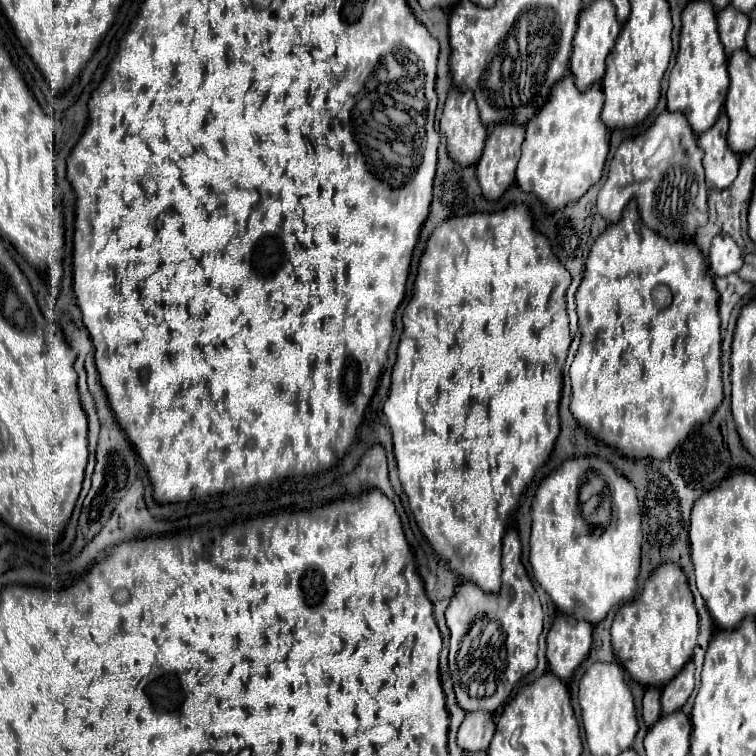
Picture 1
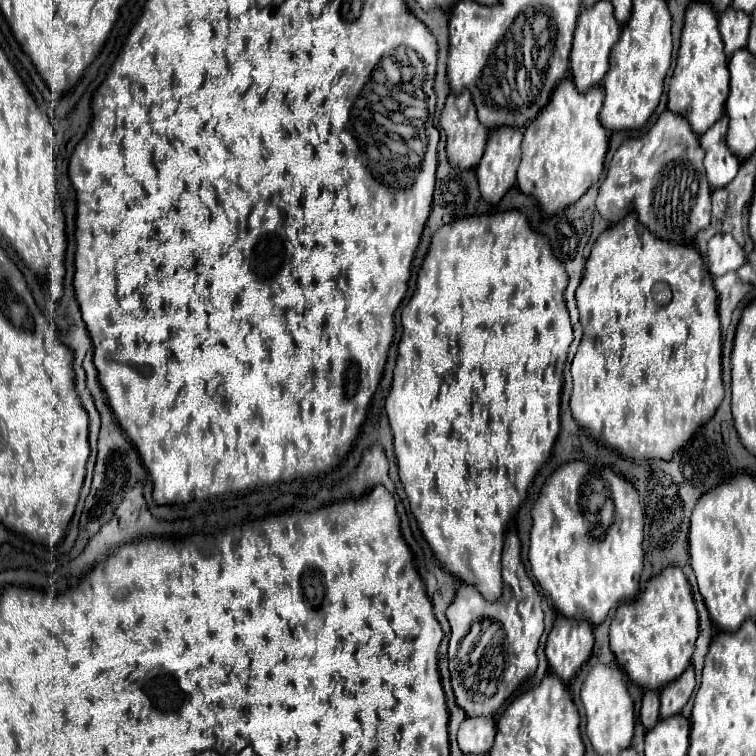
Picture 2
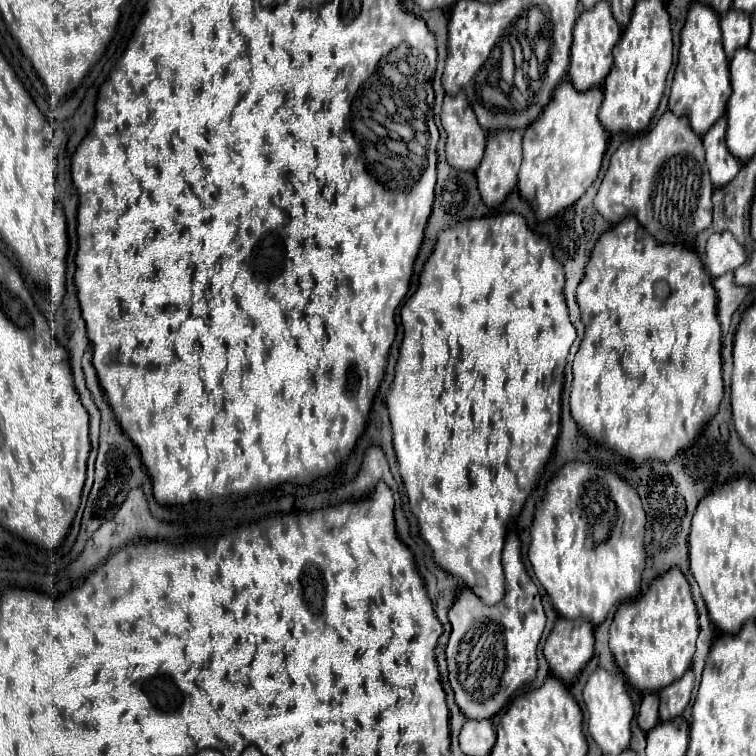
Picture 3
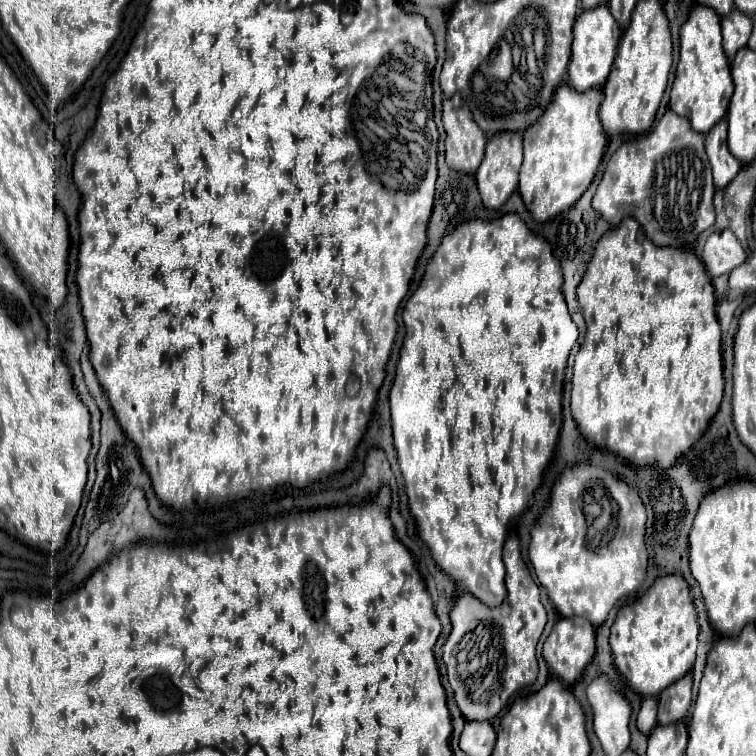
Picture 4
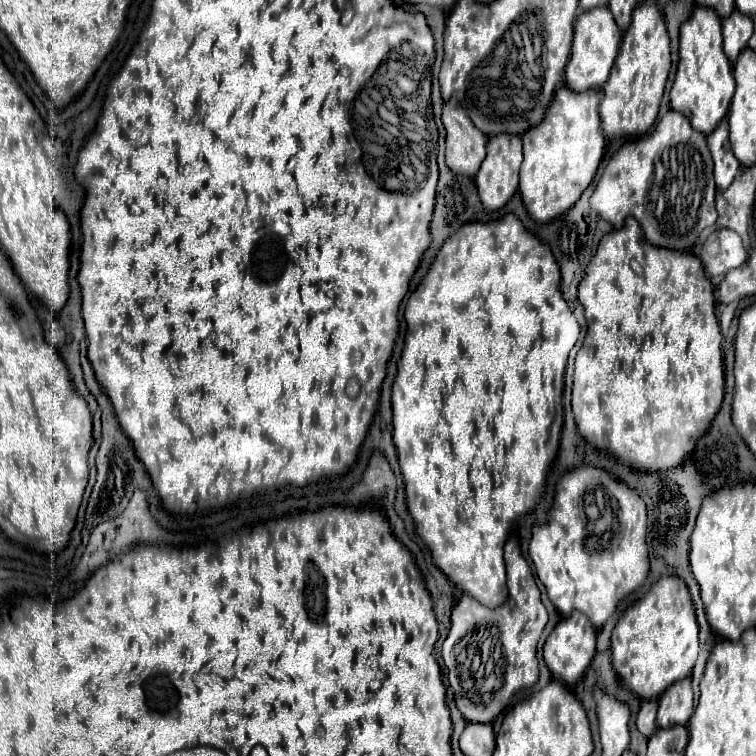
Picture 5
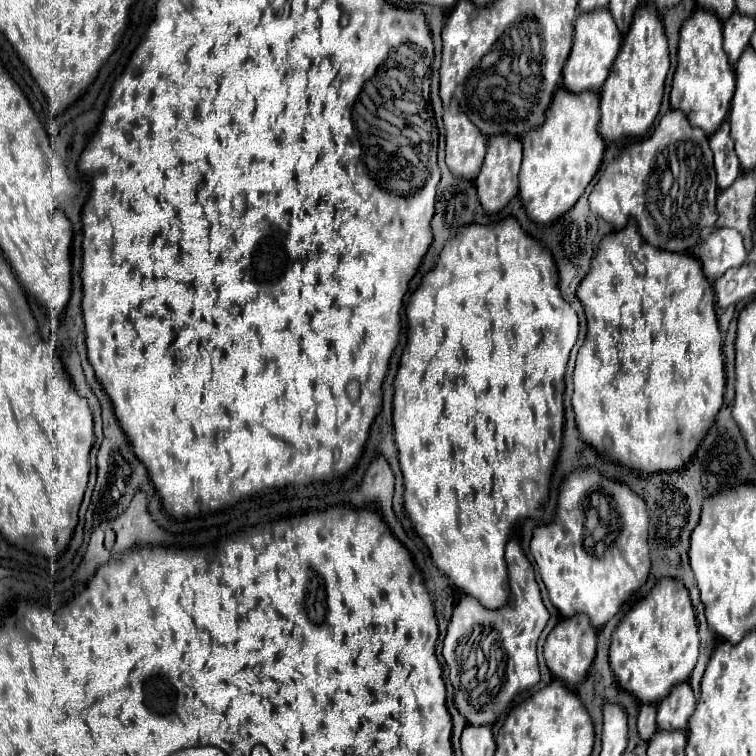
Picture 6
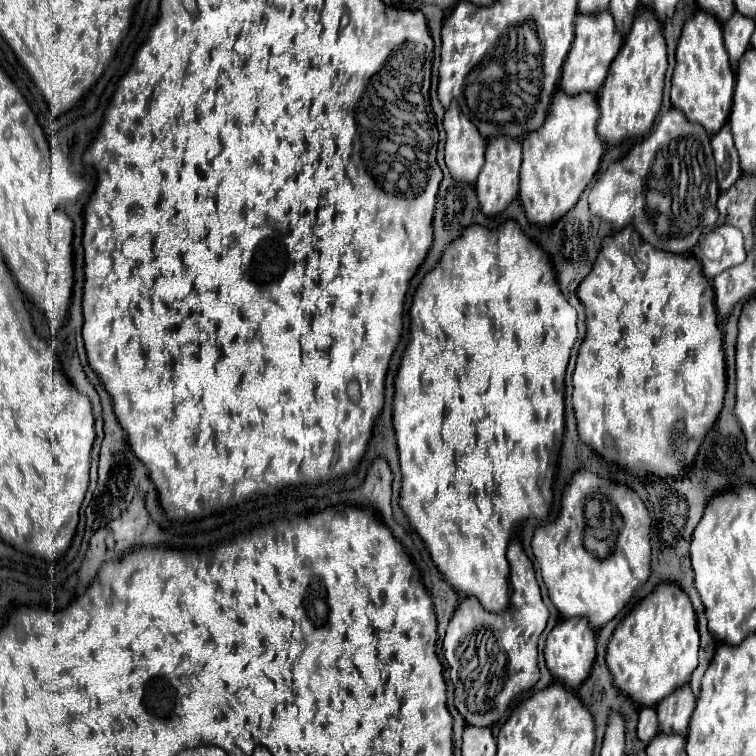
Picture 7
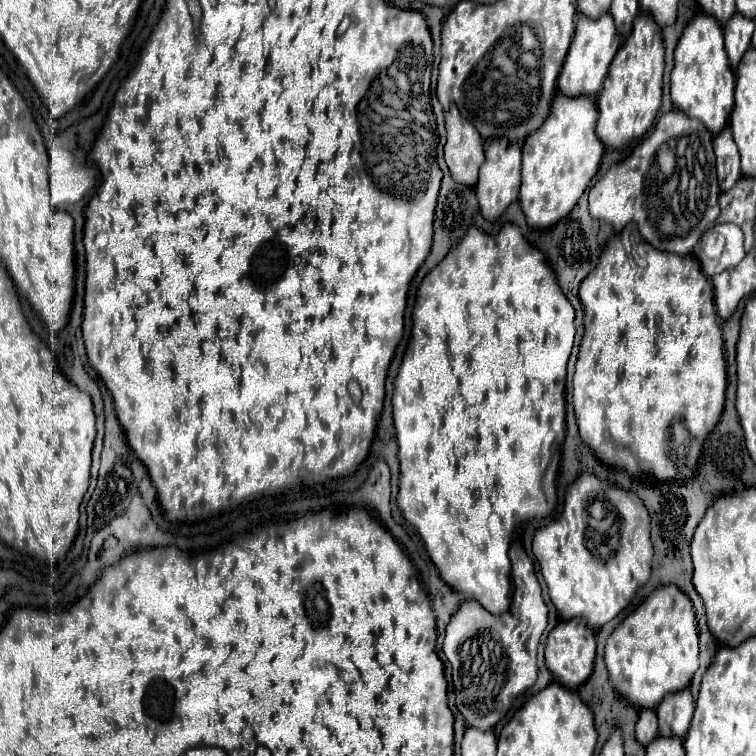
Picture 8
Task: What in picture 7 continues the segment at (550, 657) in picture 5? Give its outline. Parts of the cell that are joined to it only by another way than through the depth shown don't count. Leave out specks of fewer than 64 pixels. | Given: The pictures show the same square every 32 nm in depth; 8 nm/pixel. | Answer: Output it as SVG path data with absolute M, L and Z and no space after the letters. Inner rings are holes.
M576 616L576 618L558 622L546 638L544 658L546 658L546 666L552 672L552 676L558 682L562 682L566 688L576 690L590 674L592 662L596 658L596 632L590 628L590 624L588 624L588 620L584 620L584 616Z

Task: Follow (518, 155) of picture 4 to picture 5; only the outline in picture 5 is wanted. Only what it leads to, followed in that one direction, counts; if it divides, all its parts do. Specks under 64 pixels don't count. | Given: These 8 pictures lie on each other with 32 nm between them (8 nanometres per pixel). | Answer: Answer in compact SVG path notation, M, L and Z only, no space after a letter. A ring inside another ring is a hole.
M492 136L488 140L486 146L486 158L476 174L476 186L478 186L478 194L482 200L482 206L492 212L492 210L500 210L510 196L518 190L518 170L522 164L522 138L520 136Z

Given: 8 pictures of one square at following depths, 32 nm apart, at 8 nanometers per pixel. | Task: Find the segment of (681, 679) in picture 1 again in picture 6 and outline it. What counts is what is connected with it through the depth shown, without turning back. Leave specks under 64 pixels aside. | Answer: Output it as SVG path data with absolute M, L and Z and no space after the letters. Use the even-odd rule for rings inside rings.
M690 682L676 684L668 692L668 696L664 696L658 702L658 728L660 730L674 730L674 728L686 730L686 724L694 708L696 708L696 702L694 702Z

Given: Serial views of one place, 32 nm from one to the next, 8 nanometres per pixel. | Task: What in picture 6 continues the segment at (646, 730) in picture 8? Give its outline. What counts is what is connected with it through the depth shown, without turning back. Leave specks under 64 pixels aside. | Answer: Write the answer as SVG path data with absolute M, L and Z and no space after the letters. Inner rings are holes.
M642 704L640 714L638 714L640 736L644 740L650 740L656 730L658 730L658 726L656 726L656 704Z

